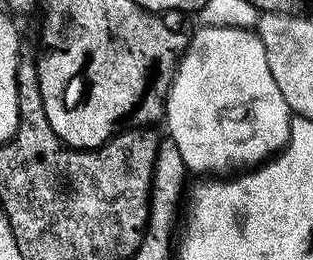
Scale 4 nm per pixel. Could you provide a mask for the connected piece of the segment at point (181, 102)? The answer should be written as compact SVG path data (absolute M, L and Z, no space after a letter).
M199 26L195 35L189 36L186 53L178 61L178 67L174 71L174 79L170 82L170 88L166 94L166 123L165 134L180 149L180 157L184 157L184 165L187 172L198 174L198 177L226 177L231 173L242 173L247 169L253 169L273 159L290 140L290 120L292 112L288 101L284 101L284 93L280 93L280 85L276 85L276 77L272 77L272 69L268 69L268 53L264 53L264 41L250 29L245 27L204 27Z

